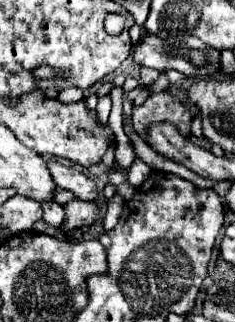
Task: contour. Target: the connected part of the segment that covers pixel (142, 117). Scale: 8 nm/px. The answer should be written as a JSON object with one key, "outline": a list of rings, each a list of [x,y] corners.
{"outline":[[[149,95],[149,99],[140,107],[133,109],[133,125],[141,139],[147,139],[147,131],[153,123],[171,123],[179,129],[183,137],[191,137],[191,111],[181,103],[179,113],[179,99],[175,95]]]}

